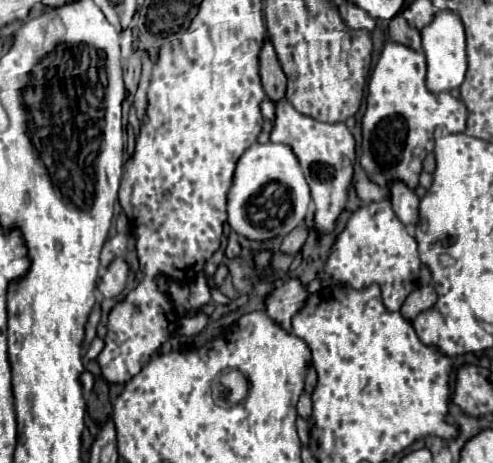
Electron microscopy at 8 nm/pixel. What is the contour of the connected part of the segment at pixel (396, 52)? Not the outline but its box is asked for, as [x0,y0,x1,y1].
[359,42,465,188]

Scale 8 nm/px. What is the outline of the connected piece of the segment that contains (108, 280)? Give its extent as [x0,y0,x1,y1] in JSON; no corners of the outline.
[97,258,129,298]

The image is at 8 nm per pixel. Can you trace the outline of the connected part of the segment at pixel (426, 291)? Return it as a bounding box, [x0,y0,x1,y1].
[399,286,437,320]

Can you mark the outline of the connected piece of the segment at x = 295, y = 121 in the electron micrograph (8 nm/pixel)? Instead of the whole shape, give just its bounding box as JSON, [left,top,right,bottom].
[271,98,355,234]

